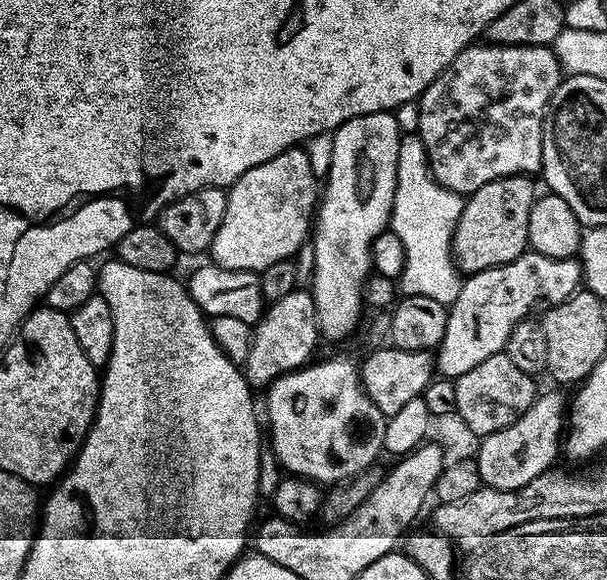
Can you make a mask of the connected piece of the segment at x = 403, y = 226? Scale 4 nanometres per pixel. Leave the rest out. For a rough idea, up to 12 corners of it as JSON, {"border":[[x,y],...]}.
{"border":[[417,135],[399,142],[390,229],[405,296],[451,305],[463,195],[438,184]]}

